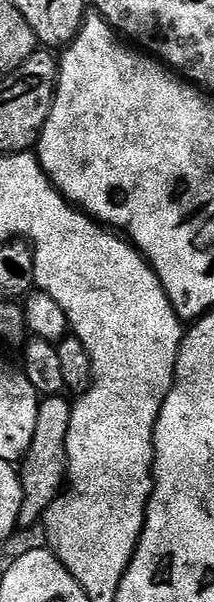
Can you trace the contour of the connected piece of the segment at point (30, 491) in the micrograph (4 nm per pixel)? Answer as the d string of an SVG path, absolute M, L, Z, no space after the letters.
M66 394L40 398L37 429L33 429L33 441L21 460L19 471L19 480L23 486L23 504L19 514L20 528L31 527L38 519L40 522L51 508L51 502L64 490L67 481L67 438L72 406L72 400Z

